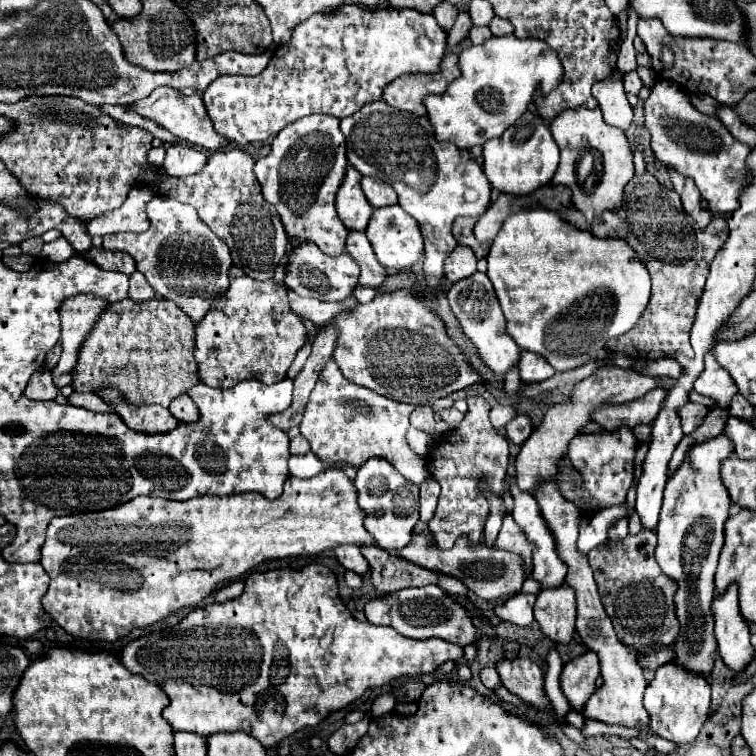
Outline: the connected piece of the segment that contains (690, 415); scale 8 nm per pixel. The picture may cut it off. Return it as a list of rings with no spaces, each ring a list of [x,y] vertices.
[[[687,401],[683,407],[681,407],[681,413],[677,413],[681,417],[681,425],[683,425],[683,433],[689,435],[693,433],[701,423],[703,419],[707,417],[709,409],[705,405],[699,405],[699,403],[691,403]]]

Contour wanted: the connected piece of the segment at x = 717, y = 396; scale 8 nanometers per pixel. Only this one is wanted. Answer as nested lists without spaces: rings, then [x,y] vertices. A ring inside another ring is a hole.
[[[709,349],[709,353],[705,355],[705,369],[693,383],[693,389],[699,395],[709,397],[717,409],[729,409],[731,397],[735,397],[739,393],[737,385],[733,385],[733,379],[729,377],[729,373],[725,373],[725,369],[721,369],[721,365],[717,365],[717,359],[713,357],[713,349]]]

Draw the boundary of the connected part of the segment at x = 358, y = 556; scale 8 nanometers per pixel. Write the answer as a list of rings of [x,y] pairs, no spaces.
[[[355,545],[337,547],[337,549],[335,549],[335,555],[337,555],[339,563],[341,563],[347,571],[353,571],[353,573],[357,573],[357,575],[369,573],[369,563],[367,563],[367,559],[363,557],[363,553],[361,553],[359,547],[355,547]]]

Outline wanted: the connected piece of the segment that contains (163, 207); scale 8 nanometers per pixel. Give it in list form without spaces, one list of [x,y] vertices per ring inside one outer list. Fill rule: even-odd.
[[[153,197],[147,205],[147,215],[151,227],[145,233],[107,235],[103,239],[103,249],[129,253],[155,293],[177,303],[197,323],[209,311],[215,295],[223,295],[229,287],[229,247],[211,233],[191,205],[179,203],[177,199]]]

